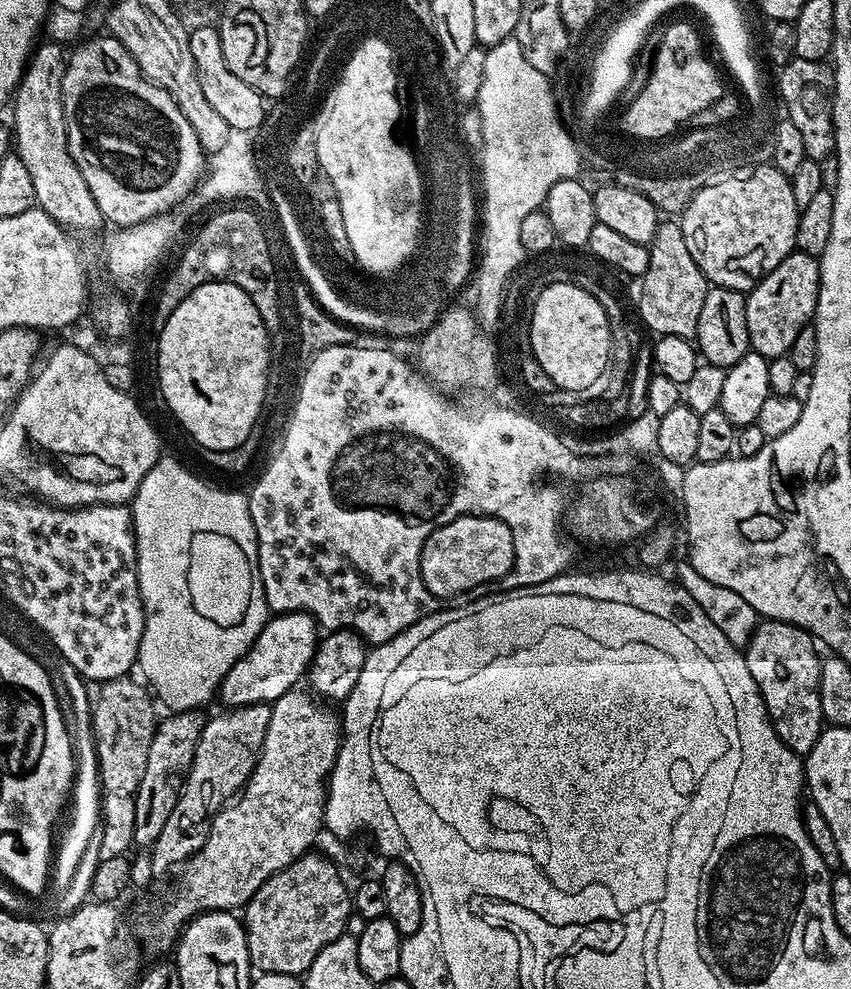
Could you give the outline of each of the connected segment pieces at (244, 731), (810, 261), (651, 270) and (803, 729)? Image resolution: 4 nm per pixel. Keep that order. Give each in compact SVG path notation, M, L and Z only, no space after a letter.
M251 704L225 711L225 716L205 719L204 729L180 797L166 826L150 847L153 874L161 878L184 861L191 859L206 842L212 820L248 783L250 774L260 757L262 742L266 742L266 726L270 726L272 704Z
M799 250L792 251L770 274L757 280L744 301L751 351L769 358L787 356L794 346L794 338L798 338L798 330L809 327L815 317L819 293L820 261Z
M665 219L656 228L648 248L648 265L639 284L640 316L645 326L656 332L657 337L677 336L692 340L698 330L698 317L702 314L702 302L706 302L710 285L686 247L686 238L682 238L682 230L675 219Z
M761 619L757 623L752 637L748 640L747 648L743 649L746 666L750 666L750 674L754 674L754 682L764 699L764 705L768 716L772 719L774 730L790 750L794 750L797 756L807 757L808 751L818 742L820 733L825 727L826 721L820 705L820 661L821 653L816 653L817 641L804 629L787 624L781 620Z

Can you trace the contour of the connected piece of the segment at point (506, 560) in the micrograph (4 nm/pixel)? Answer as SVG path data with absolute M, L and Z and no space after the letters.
M459 516L454 522L446 523L431 532L423 543L422 554L419 556L419 573L423 584L430 595L437 600L446 602L448 598L471 593L479 585L497 583L505 574L505 569L514 562L513 547L508 544L506 529L500 519L494 516Z

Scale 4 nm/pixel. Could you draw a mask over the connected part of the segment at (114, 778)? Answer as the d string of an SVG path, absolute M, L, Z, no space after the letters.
M123 676L103 681L99 685L100 693L97 696L95 693L92 706L92 734L96 741L96 763L103 791L127 796L135 796L139 789L158 725L149 689L139 679L132 679Z

